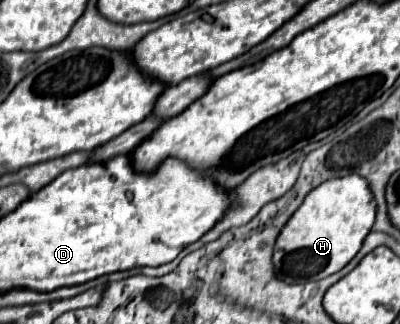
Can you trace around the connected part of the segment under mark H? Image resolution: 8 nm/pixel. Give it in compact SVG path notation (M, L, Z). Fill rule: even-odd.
M347 174L323 182L305 196L297 214L291 216L277 238L273 254L277 278L287 284L303 284L339 272L361 250L375 224L375 214L377 204L373 202L373 192L369 190L369 182L359 174Z

